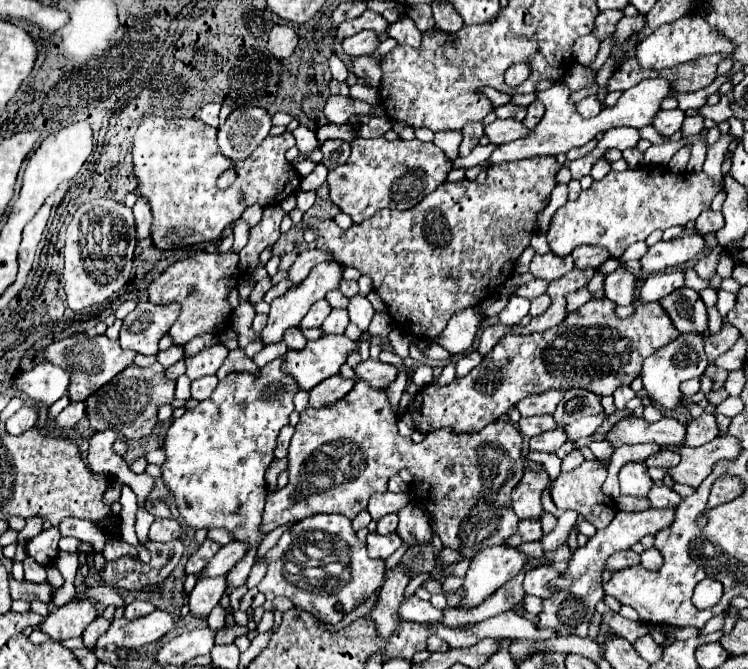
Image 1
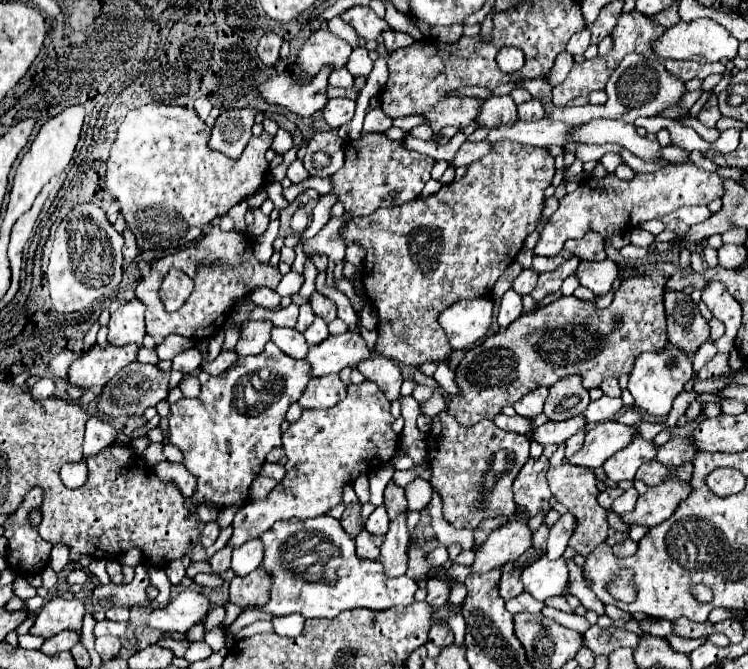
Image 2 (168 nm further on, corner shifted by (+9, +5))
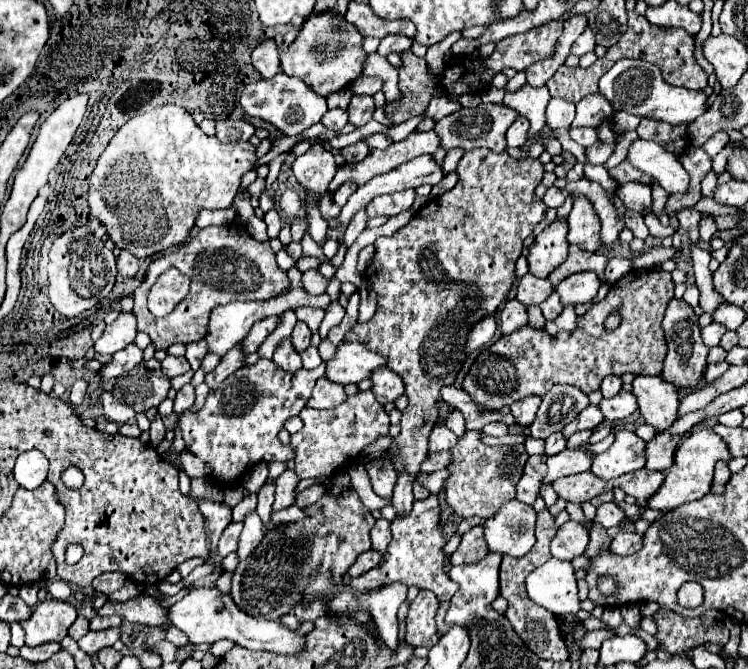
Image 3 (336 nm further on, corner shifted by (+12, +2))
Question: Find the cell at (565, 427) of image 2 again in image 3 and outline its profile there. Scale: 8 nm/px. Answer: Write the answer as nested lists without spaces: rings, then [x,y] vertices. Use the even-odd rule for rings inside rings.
[[[586,406],[586,410],[580,414],[580,416],[576,416],[574,418],[574,422],[570,422],[564,430],[562,430],[562,434],[564,436],[570,436],[570,434],[574,434],[574,432],[578,432],[578,430],[592,430],[592,428],[596,428],[600,422],[604,422],[604,414],[600,414],[600,408],[598,406]]]

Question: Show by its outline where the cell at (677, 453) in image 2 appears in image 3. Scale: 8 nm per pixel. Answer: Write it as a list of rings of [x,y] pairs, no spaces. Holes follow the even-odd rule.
[[[700,428],[700,430],[694,430],[678,448],[676,456],[674,456],[674,464],[672,468],[664,470],[664,486],[648,500],[648,506],[650,508],[656,508],[656,510],[672,510],[672,508],[678,508],[680,504],[686,504],[686,502],[692,502],[692,500],[698,500],[702,496],[708,494],[710,490],[710,484],[712,484],[712,472],[714,472],[714,464],[716,462],[730,462],[730,450],[728,450],[728,444],[714,432],[714,430],[706,430],[706,428]]]

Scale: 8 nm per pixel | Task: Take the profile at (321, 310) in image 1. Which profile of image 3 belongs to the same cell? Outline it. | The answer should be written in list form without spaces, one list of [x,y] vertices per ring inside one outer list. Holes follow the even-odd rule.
[[[296,322],[294,332],[292,332],[292,348],[294,348],[296,352],[302,352],[302,350],[306,350],[306,348],[310,346],[308,334],[312,334],[310,328],[308,328],[304,322]]]

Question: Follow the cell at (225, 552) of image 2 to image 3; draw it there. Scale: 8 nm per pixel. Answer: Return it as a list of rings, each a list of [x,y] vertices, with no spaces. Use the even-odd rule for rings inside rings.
[[[232,522],[228,524],[228,528],[224,530],[220,542],[218,542],[218,554],[224,558],[228,556],[230,552],[238,550],[238,538],[240,538],[240,532],[242,532],[242,522]]]

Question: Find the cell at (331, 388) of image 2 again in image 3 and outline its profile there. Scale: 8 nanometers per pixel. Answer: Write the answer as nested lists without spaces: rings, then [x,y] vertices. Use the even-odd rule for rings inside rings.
[[[320,378],[312,390],[312,396],[308,400],[310,408],[336,408],[346,400],[344,386],[336,382],[328,382],[328,378]]]

